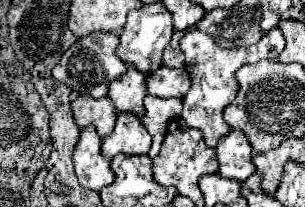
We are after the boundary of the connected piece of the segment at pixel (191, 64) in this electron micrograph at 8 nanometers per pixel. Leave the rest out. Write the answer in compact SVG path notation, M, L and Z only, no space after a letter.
M279 26L269 30L257 44L253 44L249 48L233 48L233 50L219 48L213 42L213 38L209 38L209 34L205 34L205 32L199 32L199 30L185 32L185 36L181 38L181 50L187 58L185 70L189 72L193 86L189 88L189 94L183 98L181 116L189 128L201 130L207 146L215 148L217 142L221 138L225 138L225 134L229 134L229 130L231 130L227 126L227 122L223 120L223 110L233 102L233 98L237 96L237 90L239 90L235 72L245 64L253 64L259 60L277 60L283 48L285 48L285 40L283 40Z

